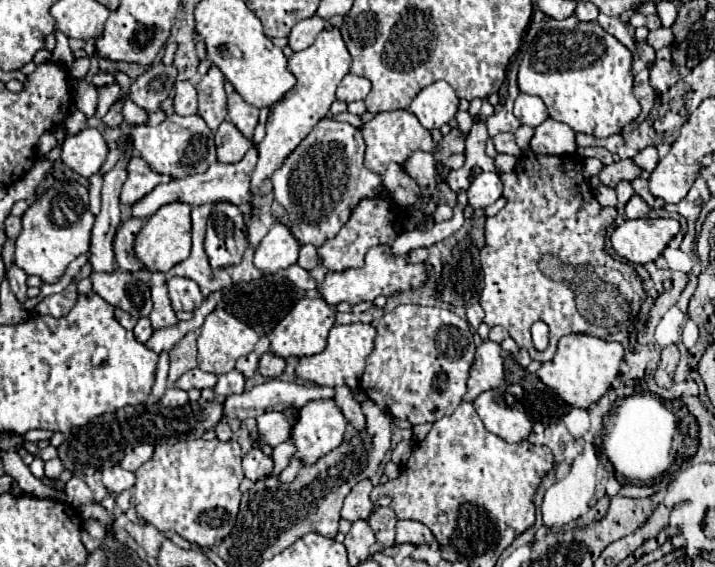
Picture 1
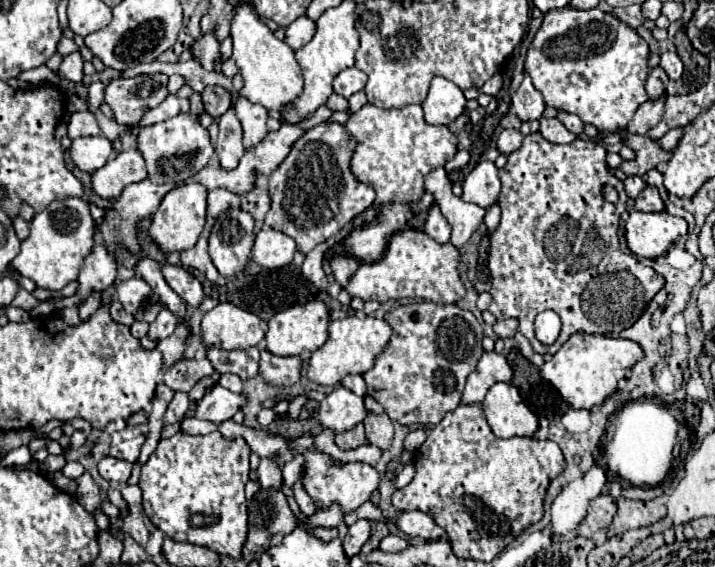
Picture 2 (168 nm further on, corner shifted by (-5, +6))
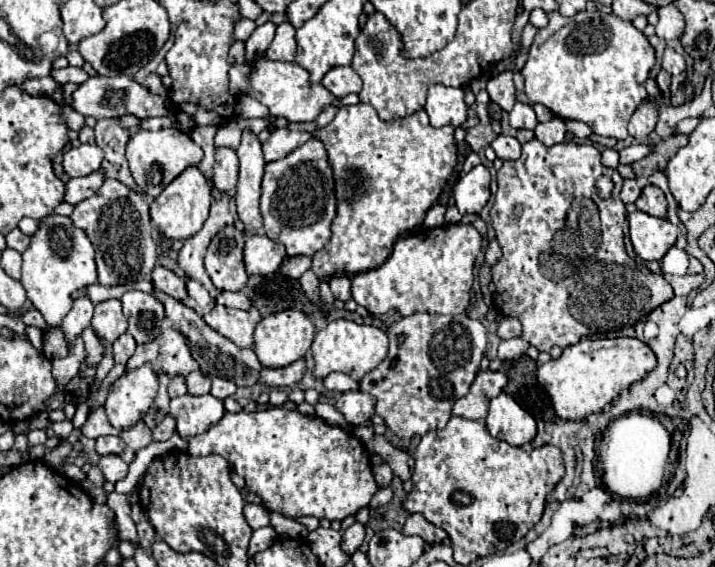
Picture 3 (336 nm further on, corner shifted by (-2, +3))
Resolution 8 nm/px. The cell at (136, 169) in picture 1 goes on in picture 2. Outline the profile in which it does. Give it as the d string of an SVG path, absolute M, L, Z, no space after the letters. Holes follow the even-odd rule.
M124 150L92 174L92 188L102 198L118 198L134 182L148 178L144 158L138 150Z

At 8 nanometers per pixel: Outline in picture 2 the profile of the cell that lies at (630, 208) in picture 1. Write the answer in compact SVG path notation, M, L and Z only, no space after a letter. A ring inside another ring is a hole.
M646 186L636 198L634 208L640 212L664 212L664 202L654 186Z

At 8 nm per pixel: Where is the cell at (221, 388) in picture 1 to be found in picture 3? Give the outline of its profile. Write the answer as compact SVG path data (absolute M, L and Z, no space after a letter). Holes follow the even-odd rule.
M215 377L213 379L213 387L211 387L211 395L217 397L217 399L225 399L225 397L231 397L235 393L235 389L237 389L237 385L233 381Z

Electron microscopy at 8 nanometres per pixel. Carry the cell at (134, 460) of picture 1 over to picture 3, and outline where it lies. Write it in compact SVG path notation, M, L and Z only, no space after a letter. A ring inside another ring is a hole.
M113 435L97 437L97 453L99 455L109 455L109 453L121 455L123 449L125 449L125 443L119 437L113 437Z

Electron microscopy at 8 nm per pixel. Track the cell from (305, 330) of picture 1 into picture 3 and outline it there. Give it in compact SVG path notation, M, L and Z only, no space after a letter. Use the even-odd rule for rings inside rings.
M279 311L271 313L265 319L261 319L255 327L255 353L263 367L279 369L295 363L297 359L303 359L303 355L309 351L315 337L315 325L309 321L309 317L301 311Z

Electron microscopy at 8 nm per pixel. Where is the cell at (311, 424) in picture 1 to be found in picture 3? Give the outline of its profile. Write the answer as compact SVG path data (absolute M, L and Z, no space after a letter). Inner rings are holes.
M357 389L357 391L343 393L335 407L345 415L347 423L361 425L361 423L367 423L375 415L375 403L377 399L373 395Z

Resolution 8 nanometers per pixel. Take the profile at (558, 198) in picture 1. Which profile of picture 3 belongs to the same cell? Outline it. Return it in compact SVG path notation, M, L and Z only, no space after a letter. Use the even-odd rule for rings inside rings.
M537 139L529 141L523 145L523 155L519 157L519 161L505 161L503 167L497 171L497 193L495 193L495 203L491 207L491 225L495 229L497 241L503 249L503 257L501 261L493 267L493 283L497 285L495 291L495 307L509 317L517 317L523 323L523 337L525 341L529 341L533 347L537 347L539 351L549 351L553 345L559 347L569 347L575 345L581 337L589 337L589 335L601 335L601 333L609 333L609 331L617 331L629 325L635 325L639 321L643 321L653 309L657 309L659 305L663 305L665 301L669 301L673 297L673 287L663 279L663 275L655 275L651 273L645 265L637 263L633 257L627 255L625 243L623 243L623 223L625 223L625 205L619 199L619 189L623 185L623 177L617 173L617 169L605 169L601 163L601 153L593 147L593 145L577 145L577 143L559 143L553 147L545 147L543 143L539 143ZM607 173L607 177L613 181L613 193L609 199L601 199L595 191L595 181L599 177L603 177Z

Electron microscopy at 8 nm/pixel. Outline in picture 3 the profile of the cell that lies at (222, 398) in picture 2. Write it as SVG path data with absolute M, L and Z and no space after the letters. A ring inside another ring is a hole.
M183 395L171 399L169 415L175 419L175 431L181 439L191 439L197 433L203 433L213 425L213 421L219 421L225 413L223 401L215 399L213 395Z

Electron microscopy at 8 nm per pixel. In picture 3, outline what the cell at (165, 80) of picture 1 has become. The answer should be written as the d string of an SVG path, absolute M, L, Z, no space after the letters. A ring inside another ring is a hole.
M97 75L97 77L87 79L71 95L71 107L77 113L81 113L83 117L95 117L95 119L103 119L103 117L123 117L127 113L133 113L139 119L157 117L157 115L169 115L167 97L159 97L159 95L149 93L143 85L135 83L131 77L125 77L125 75L117 75L117 77Z

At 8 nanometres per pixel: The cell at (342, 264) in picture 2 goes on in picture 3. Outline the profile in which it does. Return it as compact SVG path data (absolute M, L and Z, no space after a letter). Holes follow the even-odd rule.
M335 275L329 279L329 287L335 295L335 299L347 301L351 299L351 279L347 275Z

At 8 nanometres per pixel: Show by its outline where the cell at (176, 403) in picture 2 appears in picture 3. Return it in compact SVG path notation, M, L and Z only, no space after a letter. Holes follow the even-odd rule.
M167 415L165 421L161 421L161 425L157 425L157 429L153 429L153 441L167 441L173 433L175 433L173 417Z

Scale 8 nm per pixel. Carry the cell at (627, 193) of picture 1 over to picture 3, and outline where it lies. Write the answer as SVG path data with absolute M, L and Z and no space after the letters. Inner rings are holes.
M625 179L619 197L621 197L623 203L635 203L637 197L639 197L639 193L641 193L641 189L639 189L637 181L635 181L635 179Z

